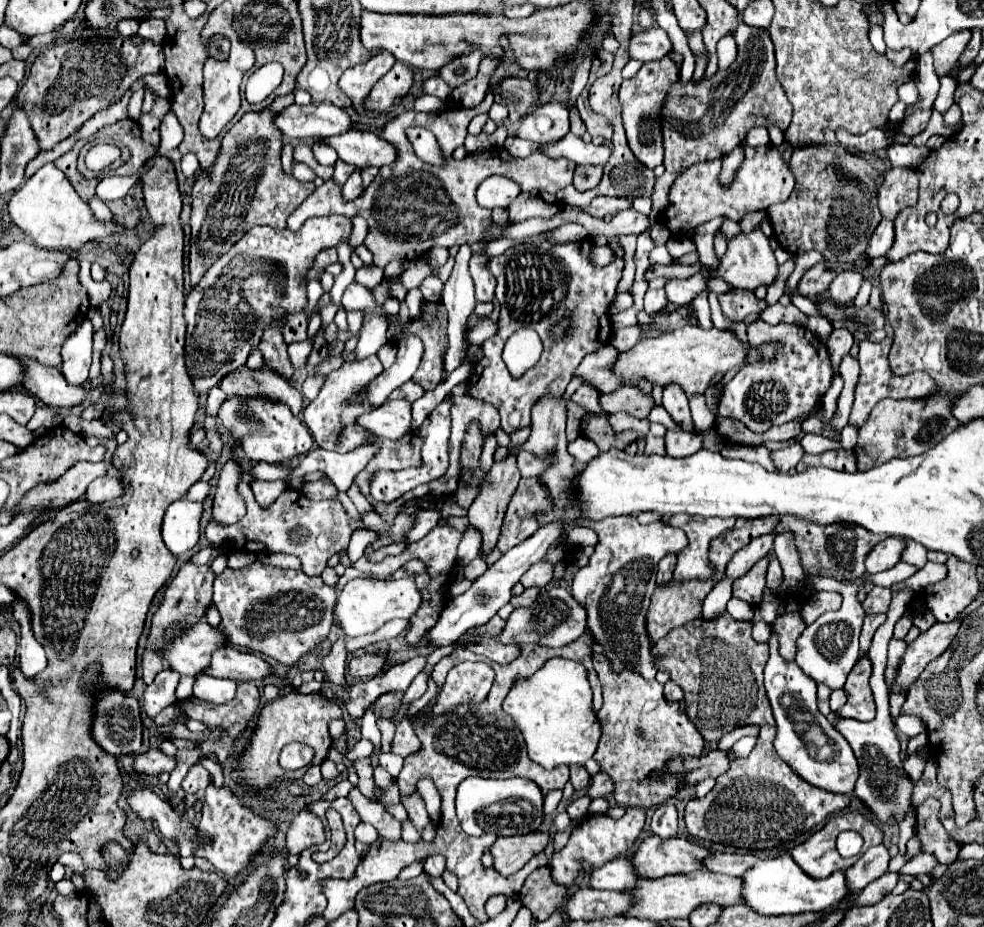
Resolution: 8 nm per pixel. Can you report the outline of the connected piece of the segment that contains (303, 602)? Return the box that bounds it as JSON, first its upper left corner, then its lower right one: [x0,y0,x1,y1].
[213,561,335,667]

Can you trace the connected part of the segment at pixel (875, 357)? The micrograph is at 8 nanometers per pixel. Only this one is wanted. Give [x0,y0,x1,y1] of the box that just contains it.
[849,337,939,425]

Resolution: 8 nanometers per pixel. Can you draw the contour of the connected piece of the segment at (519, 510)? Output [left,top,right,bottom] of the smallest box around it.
[497,477,551,553]

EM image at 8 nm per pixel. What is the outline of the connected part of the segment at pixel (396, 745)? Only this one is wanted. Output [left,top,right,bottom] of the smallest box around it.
[391,717,421,757]

